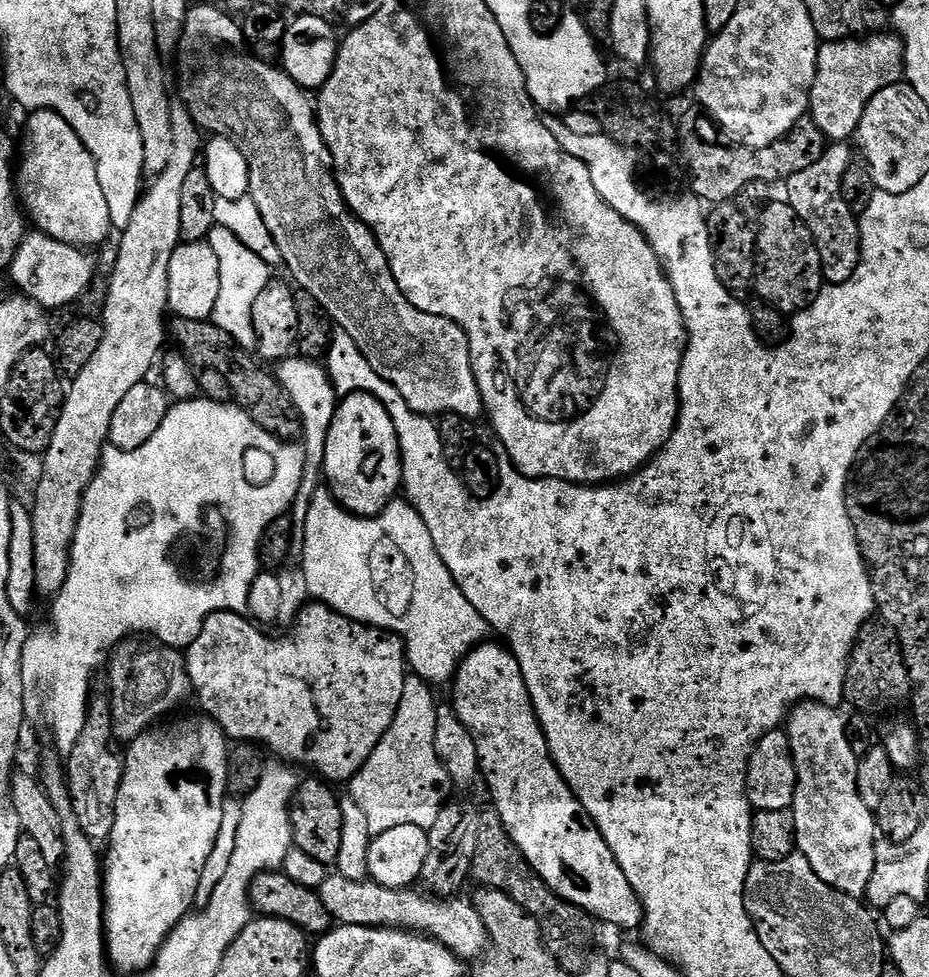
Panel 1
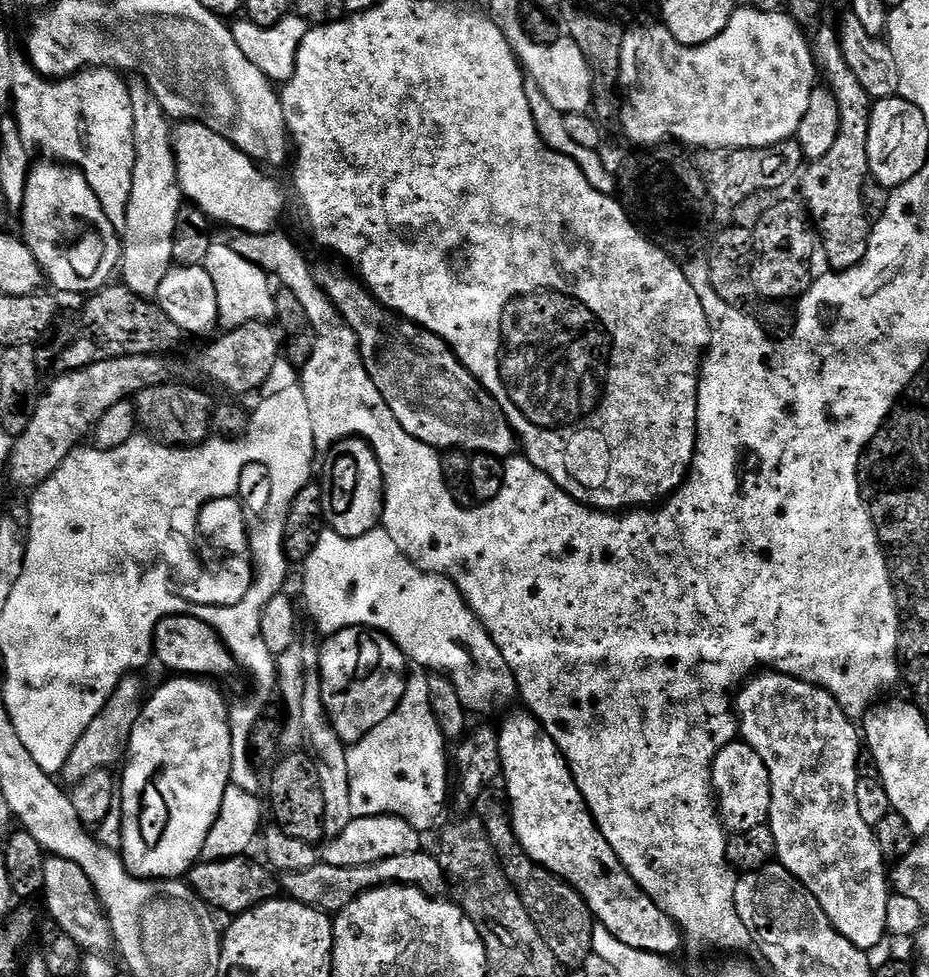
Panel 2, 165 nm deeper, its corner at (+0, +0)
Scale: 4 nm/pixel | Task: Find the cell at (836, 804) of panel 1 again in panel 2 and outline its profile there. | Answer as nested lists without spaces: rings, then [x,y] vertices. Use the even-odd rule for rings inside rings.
[[[764,670],[759,674],[753,675],[735,693],[734,711],[738,717],[739,739],[750,745],[754,750],[758,750],[758,754],[766,762],[766,770],[770,774],[770,810],[768,811],[767,826],[774,834],[776,860],[783,868],[790,870],[790,874],[794,874],[794,878],[798,878],[798,882],[802,882],[802,886],[806,886],[806,890],[810,890],[810,894],[814,894],[814,898],[818,898],[822,910],[826,910],[826,918],[830,918],[830,922],[838,930],[838,934],[850,938],[850,942],[854,942],[854,946],[865,950],[873,950],[872,948],[878,947],[883,942],[884,936],[886,937],[888,932],[888,927],[886,926],[886,902],[890,895],[890,876],[886,868],[884,872],[886,861],[884,855],[880,853],[874,829],[866,826],[866,822],[862,822],[862,814],[858,814],[856,763],[862,747],[862,736],[858,731],[857,725],[848,719],[847,714],[842,710],[842,706],[838,706],[838,702],[826,689],[819,688],[818,685],[811,684],[805,680],[799,680],[793,676],[787,676],[781,672],[773,672],[771,670]]]

